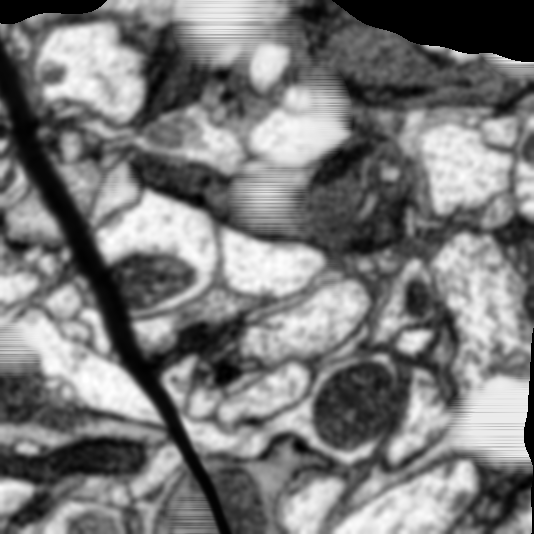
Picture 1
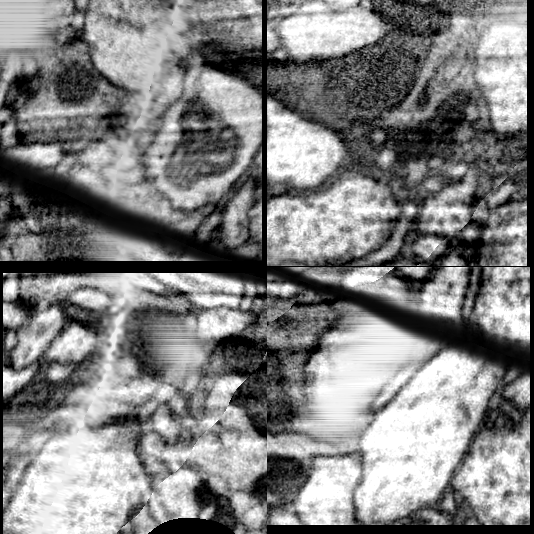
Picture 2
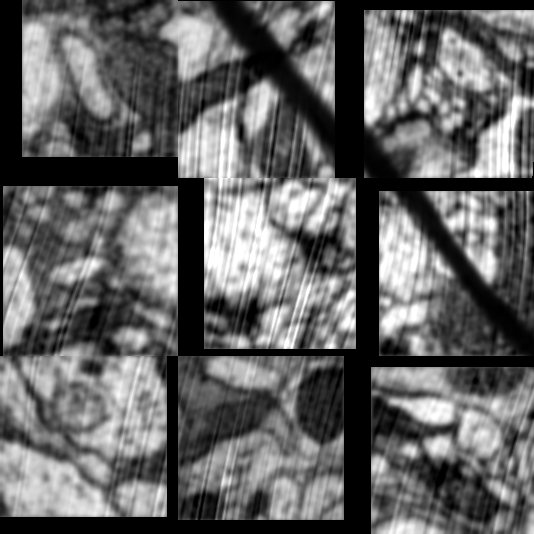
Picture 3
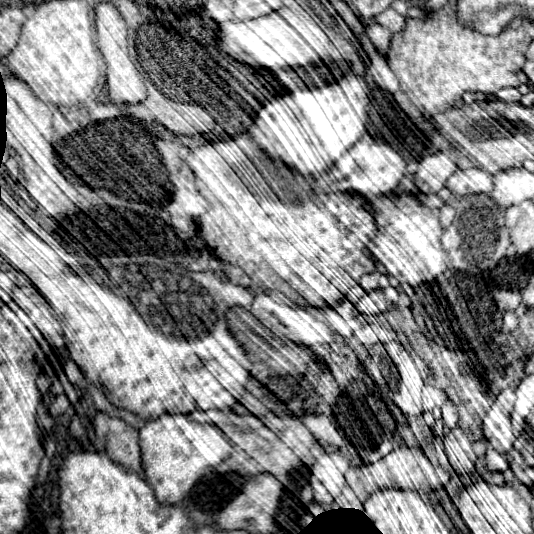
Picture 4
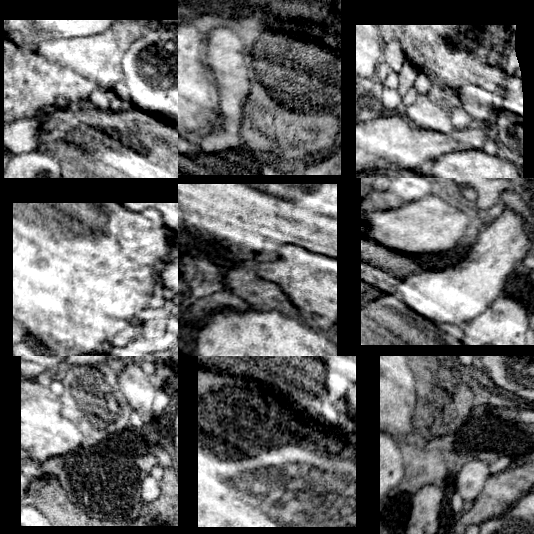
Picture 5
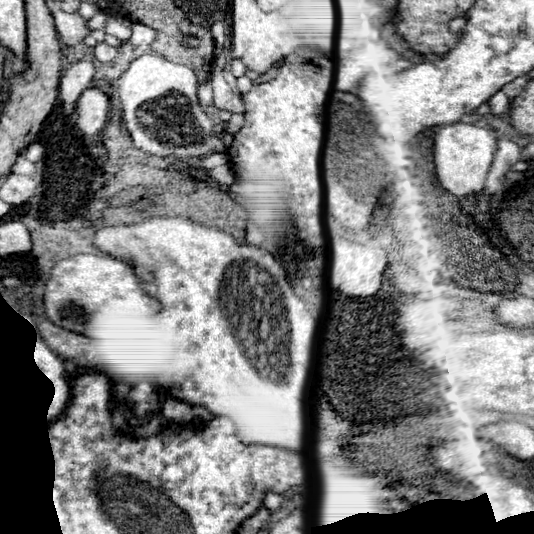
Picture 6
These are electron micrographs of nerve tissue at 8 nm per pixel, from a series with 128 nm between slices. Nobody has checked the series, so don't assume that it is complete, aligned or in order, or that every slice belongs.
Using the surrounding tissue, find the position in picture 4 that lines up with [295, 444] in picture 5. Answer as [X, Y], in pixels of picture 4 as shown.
[154, 247]

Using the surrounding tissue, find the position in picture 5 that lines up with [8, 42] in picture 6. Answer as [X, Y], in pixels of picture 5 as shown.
[421, 171]

